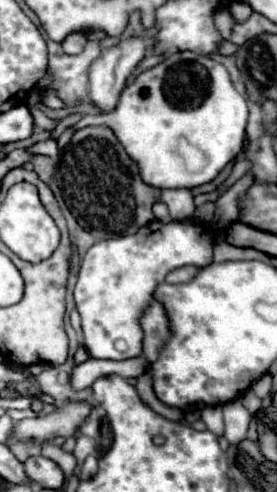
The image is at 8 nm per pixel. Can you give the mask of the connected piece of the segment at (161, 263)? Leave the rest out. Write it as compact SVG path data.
M183 220L183 222L151 222L149 226L139 228L133 236L121 236L113 240L103 240L93 244L83 256L79 280L75 286L75 302L81 314L81 326L85 336L85 346L91 352L91 358L107 358L107 360L127 360L143 354L143 328L141 316L153 302L155 288L165 282L165 276L181 266L207 266L213 260L213 240L201 222Z

